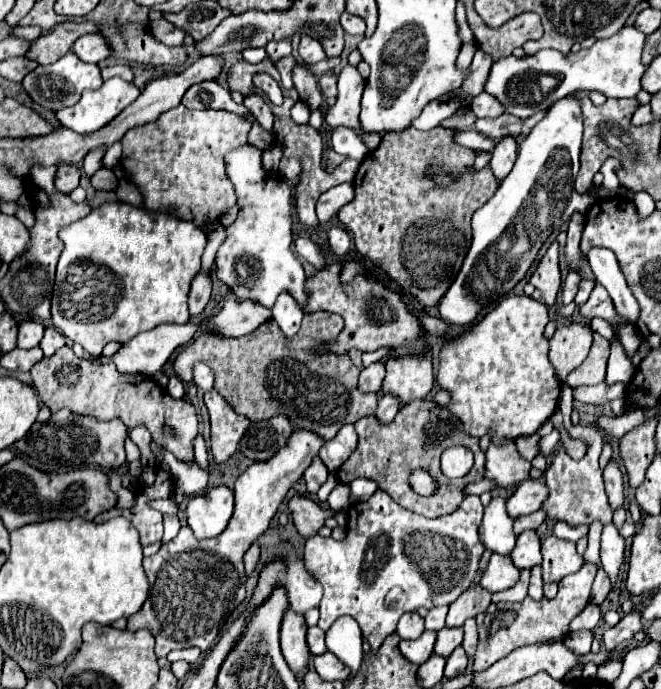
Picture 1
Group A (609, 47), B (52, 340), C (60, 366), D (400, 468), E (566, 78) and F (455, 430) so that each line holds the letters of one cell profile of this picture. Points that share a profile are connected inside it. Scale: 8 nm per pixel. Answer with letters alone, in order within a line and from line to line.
A E
B
C
D F

